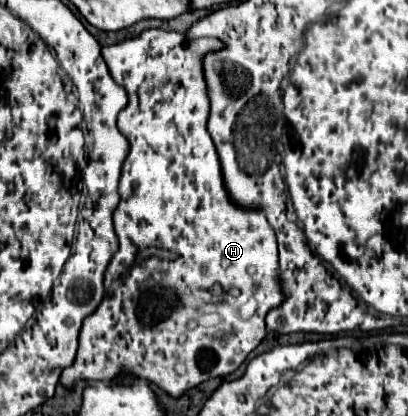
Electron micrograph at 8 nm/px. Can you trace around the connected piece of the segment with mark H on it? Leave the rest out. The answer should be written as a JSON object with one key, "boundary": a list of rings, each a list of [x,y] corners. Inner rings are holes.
{"boundary":[[[150,28],[144,30],[140,36],[130,38],[126,42],[120,44],[112,44],[102,48],[102,56],[108,64],[108,70],[112,74],[112,78],[122,84],[128,92],[128,106],[118,114],[118,128],[120,132],[126,136],[126,140],[130,142],[130,152],[124,160],[122,166],[122,176],[120,176],[120,204],[114,210],[114,230],[118,236],[118,252],[114,254],[114,258],[110,260],[106,272],[104,272],[104,300],[100,302],[100,306],[96,308],[94,314],[90,314],[86,318],[86,322],[82,324],[80,330],[80,346],[78,346],[78,354],[76,360],[70,368],[66,368],[62,372],[60,384],[64,388],[74,388],[74,384],[78,380],[114,380],[120,374],[132,374],[136,378],[144,378],[152,384],[156,384],[158,388],[162,388],[168,396],[172,398],[180,398],[186,390],[196,388],[198,384],[210,380],[210,378],[218,378],[218,376],[226,376],[232,374],[240,368],[240,364],[248,358],[248,354],[262,342],[262,338],[266,336],[266,314],[272,308],[278,308],[284,298],[286,292],[282,290],[282,280],[280,280],[280,270],[278,270],[278,248],[276,248],[276,234],[272,230],[272,226],[268,224],[266,216],[262,214],[260,208],[242,208],[238,204],[232,202],[226,186],[224,186],[224,178],[222,178],[222,168],[220,168],[220,158],[218,152],[214,148],[214,142],[206,130],[206,122],[208,122],[208,114],[210,114],[210,100],[208,100],[208,86],[206,86],[206,78],[202,72],[202,58],[210,52],[218,52],[222,50],[224,42],[216,40],[216,38],[196,38],[196,40],[188,40],[184,34],[180,32],[166,32],[162,28]],[[212,284],[220,284],[224,290],[230,288],[238,288],[240,294],[244,298],[250,298],[254,294],[258,308],[256,314],[250,320],[242,320],[238,316],[236,306],[232,304],[220,304],[216,302],[216,298],[208,292],[208,288]],[[178,306],[178,316],[170,316],[170,312]]]}

